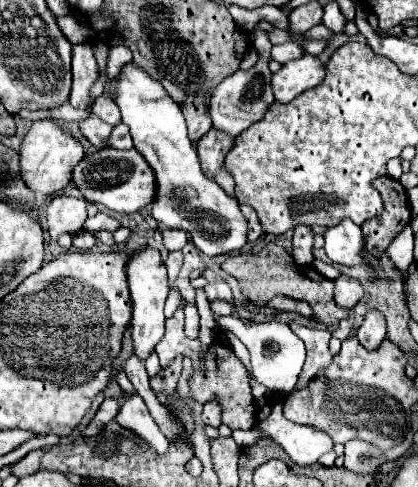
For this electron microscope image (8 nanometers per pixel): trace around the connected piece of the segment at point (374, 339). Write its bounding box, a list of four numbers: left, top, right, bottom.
[356,310,386,350]

